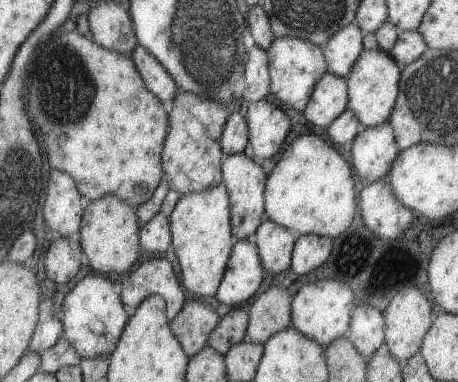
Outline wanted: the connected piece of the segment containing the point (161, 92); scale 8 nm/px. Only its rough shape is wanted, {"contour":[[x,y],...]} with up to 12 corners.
{"contour":[[141,45],[131,58],[149,92],[170,107],[179,88]]}

